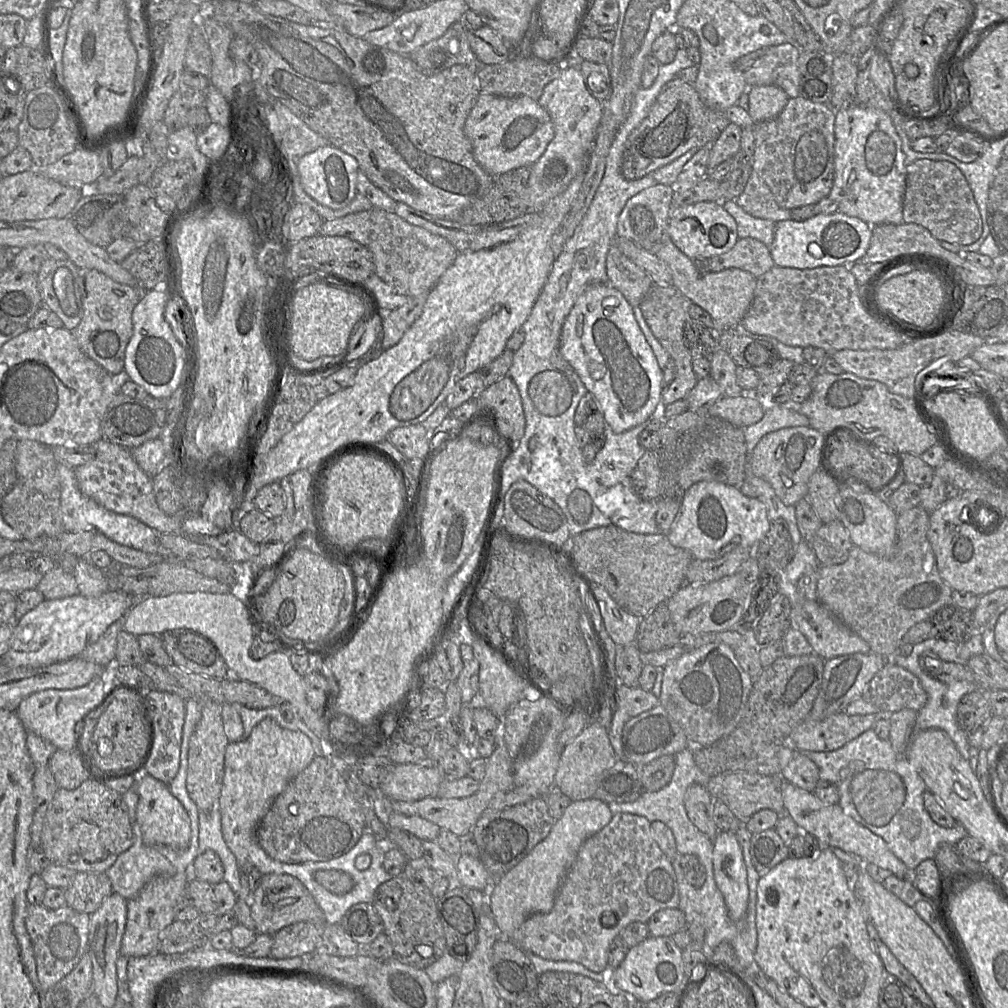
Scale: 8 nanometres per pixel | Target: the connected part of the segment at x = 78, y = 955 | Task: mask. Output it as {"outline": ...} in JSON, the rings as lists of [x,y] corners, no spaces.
{"outline":[[[28,904],[25,927],[30,937],[36,973],[43,992],[47,992],[68,975],[88,950],[90,915],[64,905],[50,910],[42,904]]]}

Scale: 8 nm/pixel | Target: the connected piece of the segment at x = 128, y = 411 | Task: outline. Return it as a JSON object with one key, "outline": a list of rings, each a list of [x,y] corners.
{"outline":[[[119,391],[108,405],[101,420],[103,438],[128,449],[158,438],[166,420],[166,400],[151,395],[136,399]]]}

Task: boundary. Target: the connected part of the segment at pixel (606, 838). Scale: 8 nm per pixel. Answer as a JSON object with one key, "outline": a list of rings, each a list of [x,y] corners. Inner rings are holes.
{"outline":[[[618,813],[604,828],[583,842],[562,881],[553,908],[547,913],[529,916],[508,940],[524,952],[531,952],[542,959],[577,962],[592,972],[602,973],[608,967],[608,949],[615,937],[630,923],[647,924],[657,911],[678,908],[679,900],[672,863],[655,842],[650,822],[643,816]]]}

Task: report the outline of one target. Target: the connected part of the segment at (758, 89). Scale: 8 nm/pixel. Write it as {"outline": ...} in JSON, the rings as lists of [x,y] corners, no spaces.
{"outline":[[[776,85],[751,86],[747,93],[747,112],[754,123],[776,118],[789,100],[787,93]]]}

